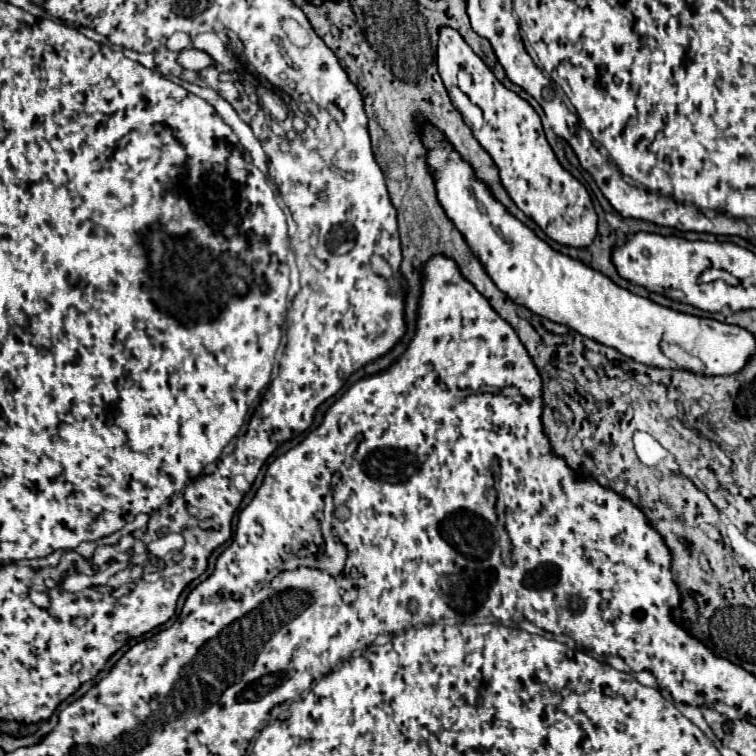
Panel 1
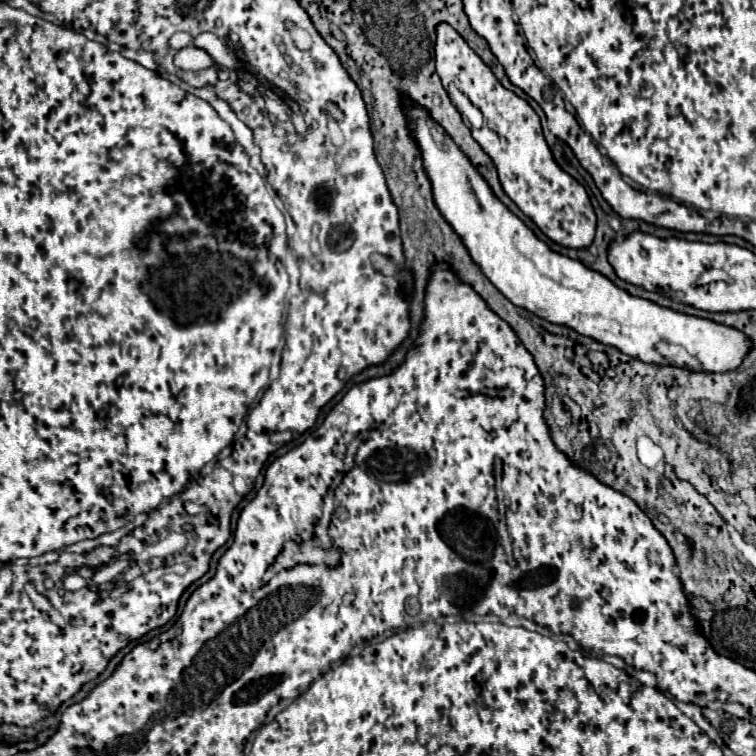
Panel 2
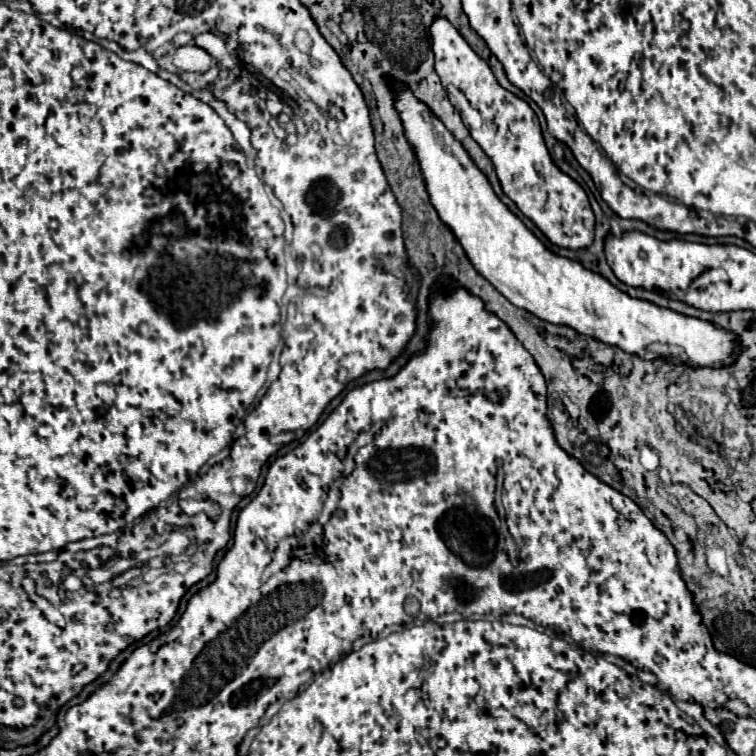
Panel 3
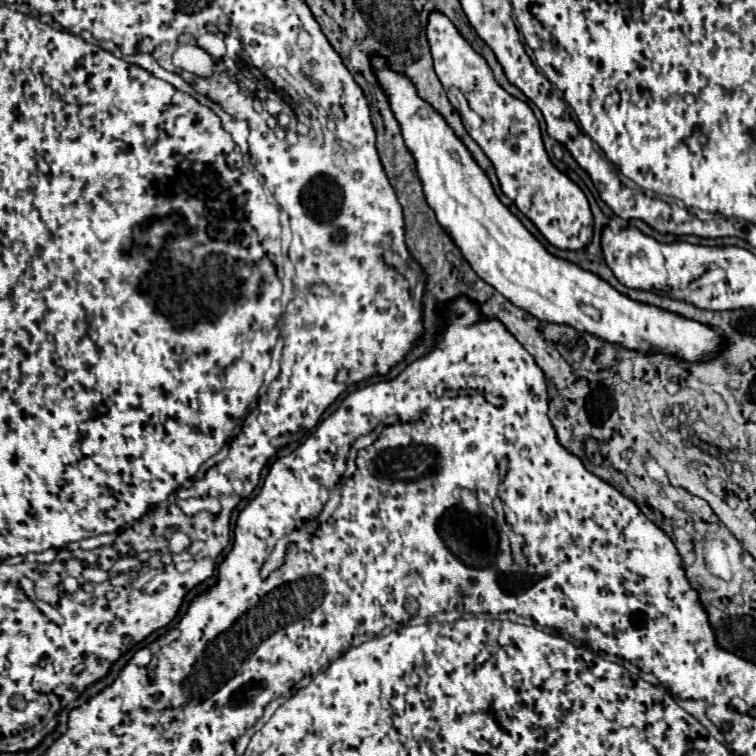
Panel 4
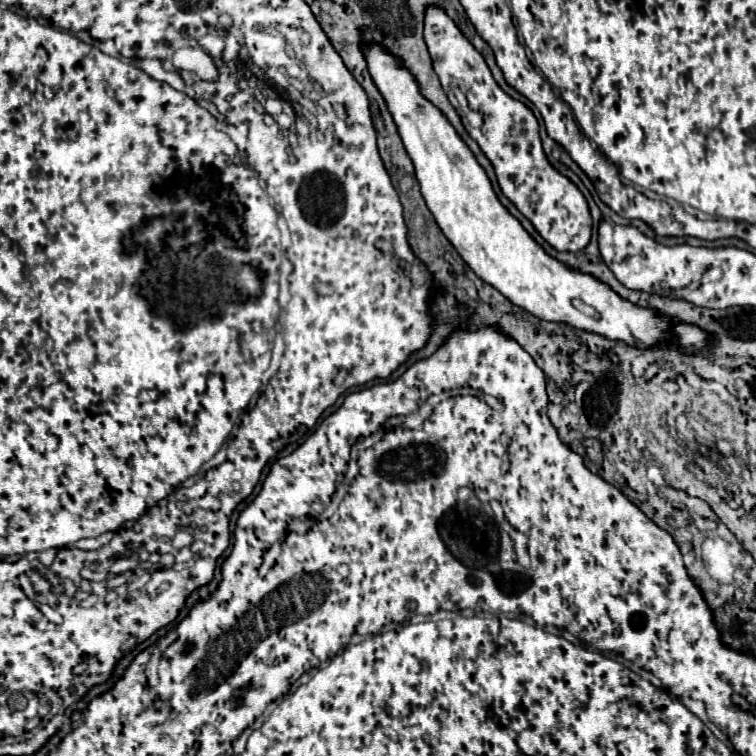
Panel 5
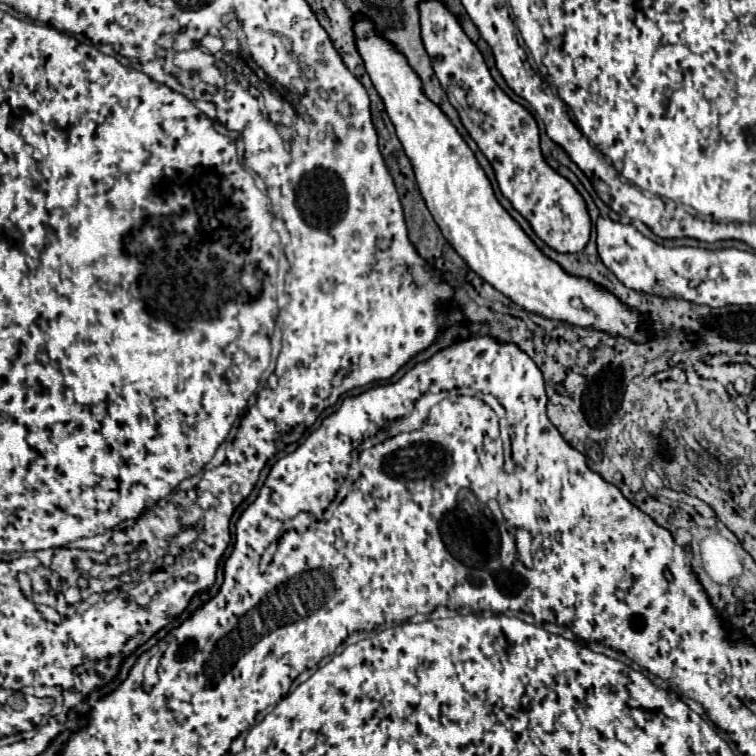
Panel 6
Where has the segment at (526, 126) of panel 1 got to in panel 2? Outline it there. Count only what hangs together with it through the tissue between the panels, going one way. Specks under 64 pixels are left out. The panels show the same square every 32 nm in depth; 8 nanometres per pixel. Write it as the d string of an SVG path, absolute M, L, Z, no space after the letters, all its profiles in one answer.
M438 24L436 36L438 36L438 40L436 40L436 72L438 72L445 89L450 85L458 86L470 98L470 102L474 106L478 106L480 112L484 114L484 126L480 130L472 130L472 136L484 148L484 152L492 158L492 162L496 164L504 192L516 202L516 206L528 218L534 220L534 224L552 242L566 246L566 248L588 248L588 244L592 244L594 232L596 232L594 208L590 204L590 198L588 198L584 186L556 164L556 160L554 160L554 156L544 140L540 118L534 112L534 108L526 100L516 96L514 92L506 90L496 80L492 70L482 62L482 58L464 42L464 38L450 24Z

